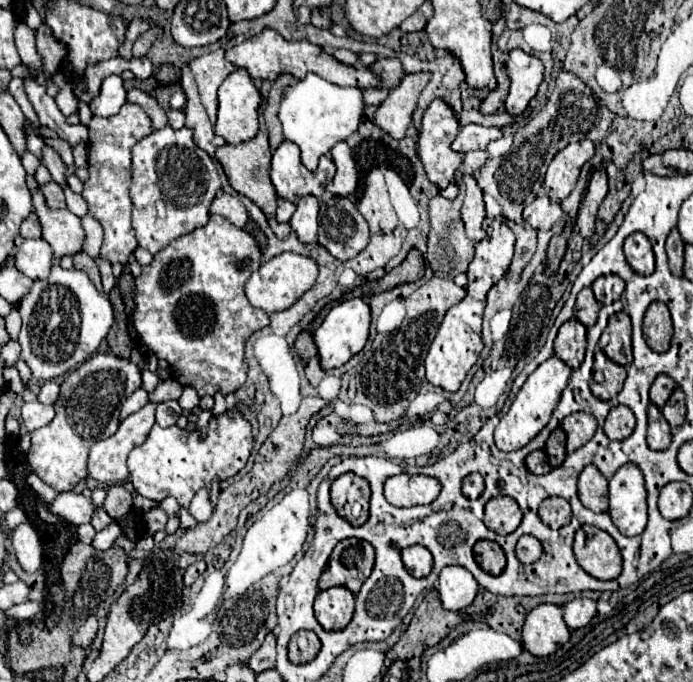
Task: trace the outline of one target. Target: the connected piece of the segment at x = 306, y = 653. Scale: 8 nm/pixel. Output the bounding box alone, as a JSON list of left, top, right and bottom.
[288,631,320,665]

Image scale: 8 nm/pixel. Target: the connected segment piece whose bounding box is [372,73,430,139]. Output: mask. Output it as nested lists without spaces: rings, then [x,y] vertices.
[[[430,73],[406,75],[376,109],[372,123],[386,131],[390,137],[402,139],[406,135],[406,129],[412,125],[412,111],[428,79]]]

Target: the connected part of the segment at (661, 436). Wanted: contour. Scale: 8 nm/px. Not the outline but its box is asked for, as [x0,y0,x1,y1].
[646,405,672,451]

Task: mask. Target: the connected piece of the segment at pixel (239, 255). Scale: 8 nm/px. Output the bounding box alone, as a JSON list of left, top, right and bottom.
[132,215,270,397]

